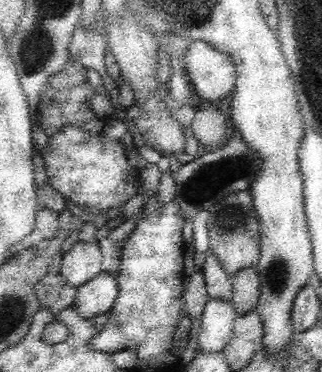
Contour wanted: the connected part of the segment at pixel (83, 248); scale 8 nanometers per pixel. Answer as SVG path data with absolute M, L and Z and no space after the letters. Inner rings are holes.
M97 239L91 243L77 241L75 247L63 255L61 275L67 281L67 285L79 289L89 279L97 277L103 271L101 265L103 265L103 253L99 249L99 241Z

